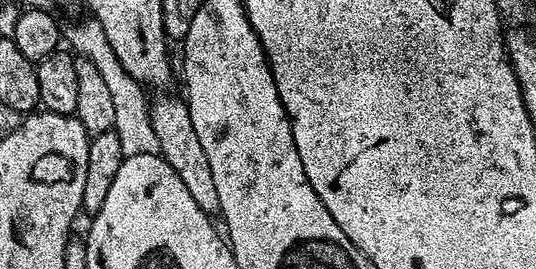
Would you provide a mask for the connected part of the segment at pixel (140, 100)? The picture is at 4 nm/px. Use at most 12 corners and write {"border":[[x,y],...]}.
{"border":[[92,16],[61,30],[112,98],[123,156],[158,155],[142,87]]}

